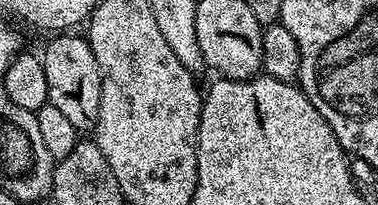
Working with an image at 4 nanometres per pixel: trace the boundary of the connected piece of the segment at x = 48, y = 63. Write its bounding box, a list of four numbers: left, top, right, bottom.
[40,31,99,131]

